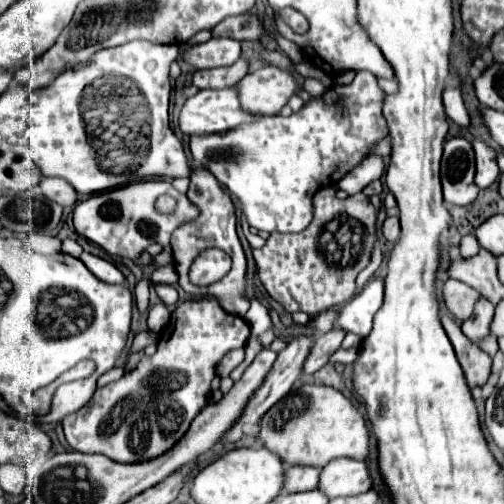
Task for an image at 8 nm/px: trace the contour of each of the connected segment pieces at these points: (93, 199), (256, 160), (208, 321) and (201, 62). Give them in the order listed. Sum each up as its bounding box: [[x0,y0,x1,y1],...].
[[73,179,197,263],[191,71,387,233],[63,299,249,465],[179,39,241,69]]

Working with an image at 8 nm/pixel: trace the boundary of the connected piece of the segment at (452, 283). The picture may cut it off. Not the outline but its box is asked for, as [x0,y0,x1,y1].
[443,279,481,321]

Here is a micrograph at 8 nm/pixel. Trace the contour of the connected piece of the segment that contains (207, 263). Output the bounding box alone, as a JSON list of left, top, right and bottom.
[189,249,231,285]

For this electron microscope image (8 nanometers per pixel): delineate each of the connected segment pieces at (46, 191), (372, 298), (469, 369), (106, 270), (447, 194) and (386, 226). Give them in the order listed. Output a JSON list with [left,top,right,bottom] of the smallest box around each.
[[39,177,77,207],[333,277,383,337],[441,313,491,387],[81,253,125,283],[441,137,479,205],[383,217,401,243]]

